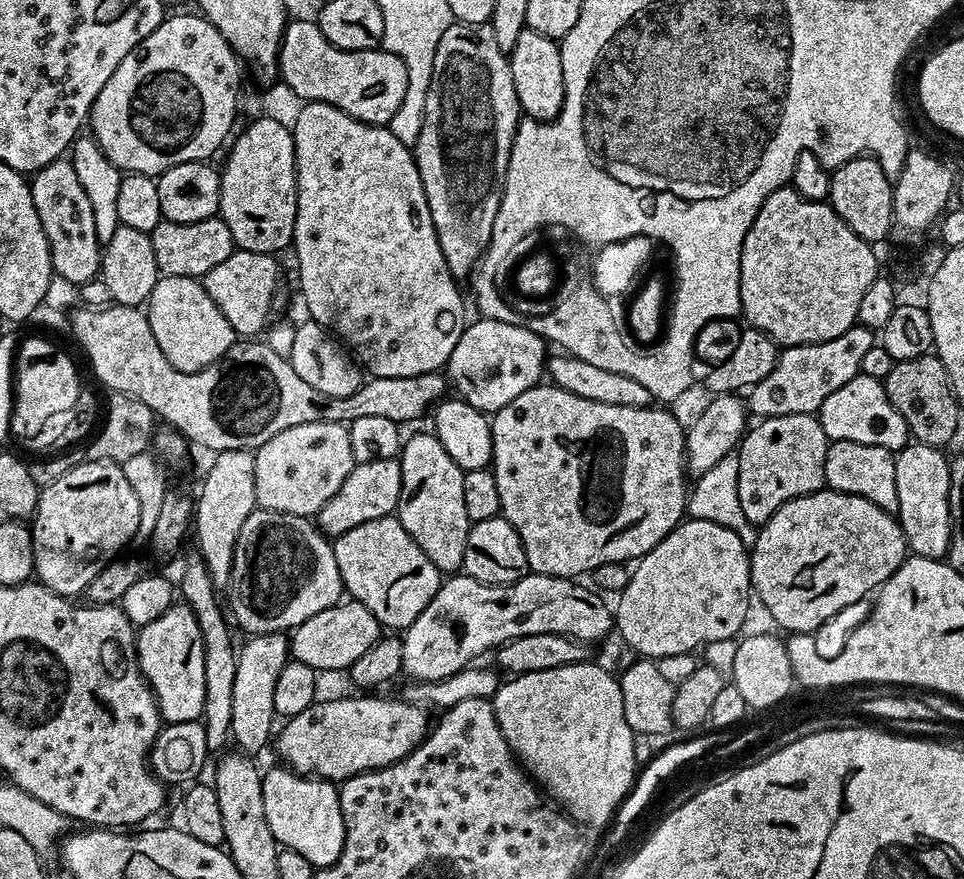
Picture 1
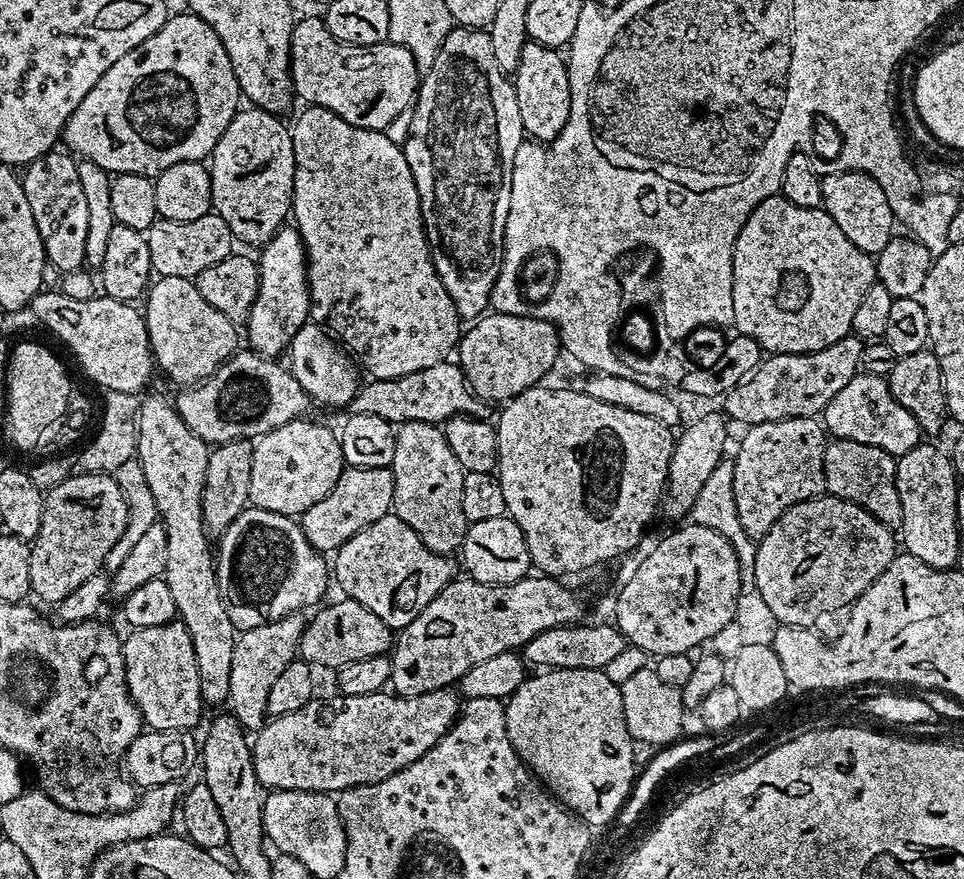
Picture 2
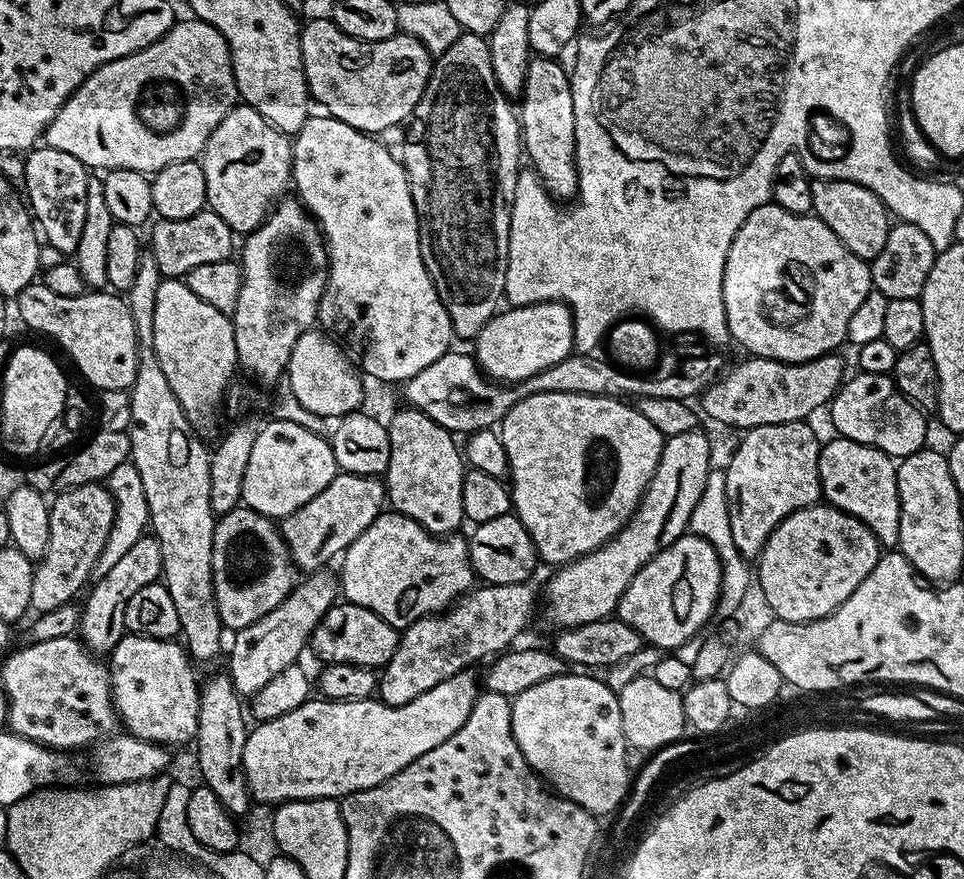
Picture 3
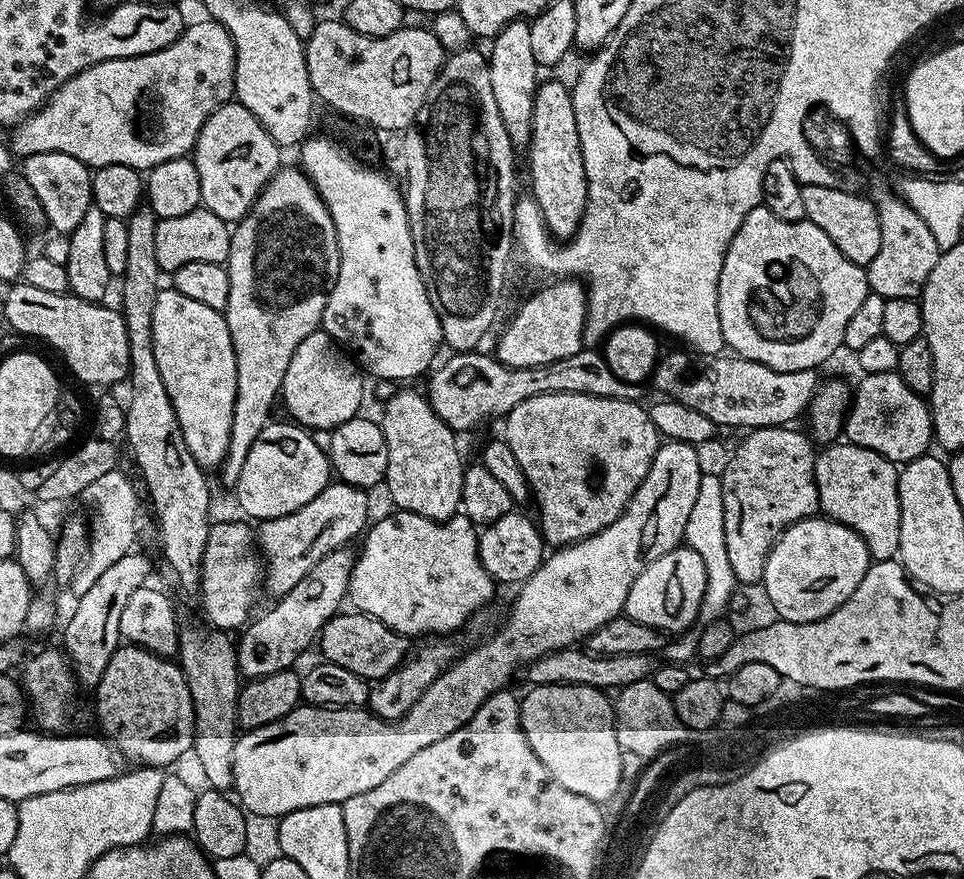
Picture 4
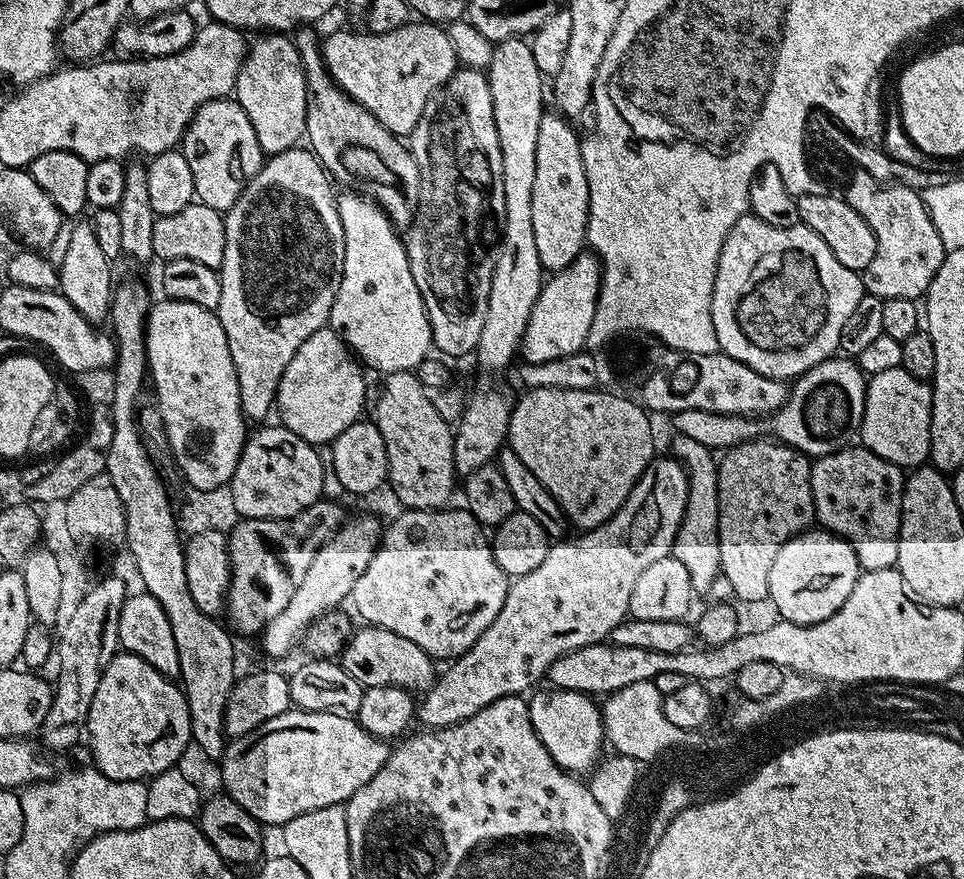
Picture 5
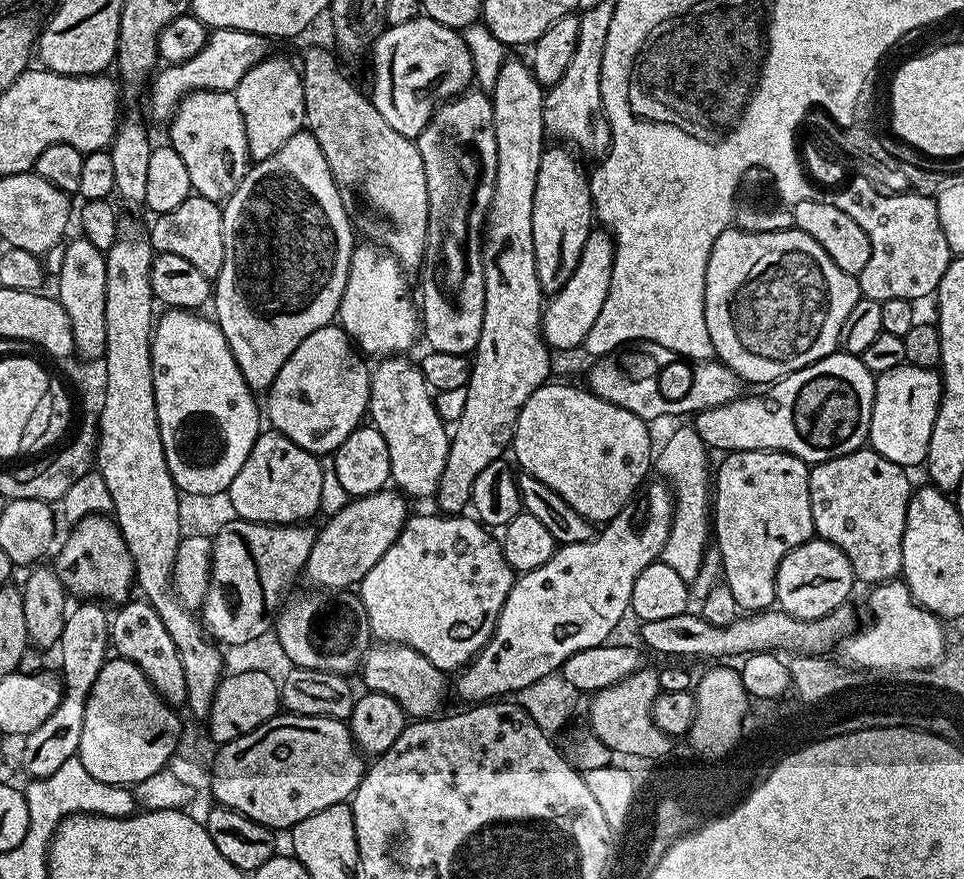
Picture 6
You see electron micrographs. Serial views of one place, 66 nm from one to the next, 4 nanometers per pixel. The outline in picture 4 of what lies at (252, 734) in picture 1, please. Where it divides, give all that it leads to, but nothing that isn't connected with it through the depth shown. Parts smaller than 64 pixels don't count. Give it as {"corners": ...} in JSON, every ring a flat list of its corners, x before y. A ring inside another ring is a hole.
{"corners":[[345,546,326,554,294,590,275,601,269,612,257,615,239,633,236,644,236,661,240,667,241,677,255,678,281,672,295,665,295,660,317,643,320,631,326,622,341,611,340,603,345,603,348,596,348,583,352,577,352,568,356,564,356,556,351,547]]}

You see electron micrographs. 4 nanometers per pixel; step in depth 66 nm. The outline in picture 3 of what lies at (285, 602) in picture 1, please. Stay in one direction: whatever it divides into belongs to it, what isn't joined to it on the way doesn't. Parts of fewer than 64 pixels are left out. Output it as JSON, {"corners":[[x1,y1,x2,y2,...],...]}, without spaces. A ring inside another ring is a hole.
{"corners":[[237,506,232,511,223,513,215,523,212,572,214,598,223,627,239,630,258,622,258,618,270,614,270,610,287,599,298,583,298,569,292,562,292,553,273,517,258,514,252,508]]}

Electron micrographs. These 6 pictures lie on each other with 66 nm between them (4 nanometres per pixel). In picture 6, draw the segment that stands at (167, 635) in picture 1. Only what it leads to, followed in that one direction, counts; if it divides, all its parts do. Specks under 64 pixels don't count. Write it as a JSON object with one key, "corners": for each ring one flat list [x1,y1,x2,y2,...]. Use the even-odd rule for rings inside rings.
{"corners":[[108,658,104,661,92,691,92,696,86,702,80,746,84,750,88,747,100,748,102,755,109,756,108,772,101,771,100,780,107,784,134,786,141,778,150,778,150,774,165,771,170,759,177,754,176,747,182,733,181,713,166,704,152,689,146,674,142,674,134,662],[103,688,108,692,100,692],[100,715,108,716,108,720,100,721],[119,720,124,725,116,724],[127,756,128,764,120,768,120,760]]}

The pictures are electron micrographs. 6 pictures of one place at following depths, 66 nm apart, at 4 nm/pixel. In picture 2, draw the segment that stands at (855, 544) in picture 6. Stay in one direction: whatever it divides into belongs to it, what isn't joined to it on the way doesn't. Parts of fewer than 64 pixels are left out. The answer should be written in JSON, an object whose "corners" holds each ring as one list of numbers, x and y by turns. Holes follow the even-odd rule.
{"corners":[[833,439,824,450,824,473,827,495,862,506,878,522,896,530,900,526,900,503,896,489,897,457,878,446,866,446,866,442]]}

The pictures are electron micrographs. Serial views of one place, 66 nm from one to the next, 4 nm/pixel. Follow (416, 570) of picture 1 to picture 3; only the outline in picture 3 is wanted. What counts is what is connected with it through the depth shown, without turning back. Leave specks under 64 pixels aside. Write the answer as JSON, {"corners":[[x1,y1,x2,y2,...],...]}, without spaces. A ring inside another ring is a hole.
{"corners":[[391,510,381,512,378,518,374,518,374,522,370,522,370,526,366,526,366,530,362,530,362,534,358,534,358,538,353,544,342,553,342,561,343,560,344,565,341,566,340,572,338,571,338,584,342,589,343,599,347,601,347,603,357,604,366,610,374,610,374,614,378,614,387,624,394,626,398,630,409,628,414,621,421,620,424,616,431,616,437,612,443,612,451,608,474,584,472,559,468,553,467,539,465,539,463,535,460,537,460,534,449,534,443,538,434,536,421,524,414,522,414,518,406,518,402,513]]}

